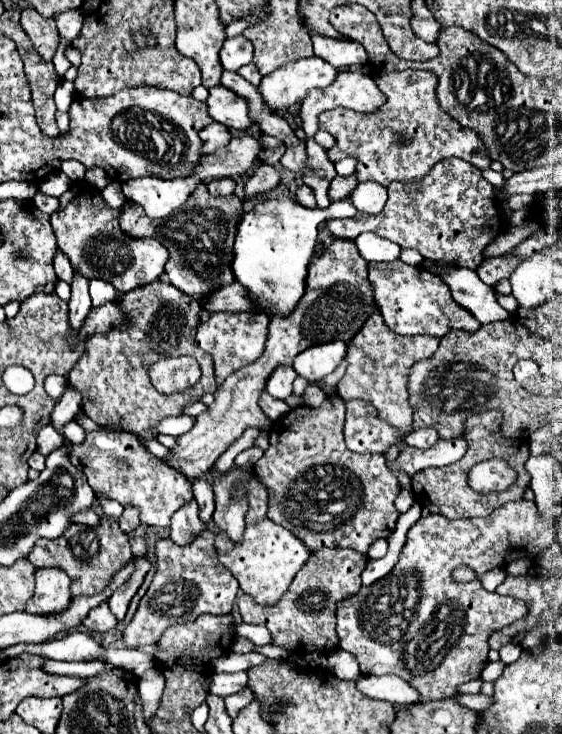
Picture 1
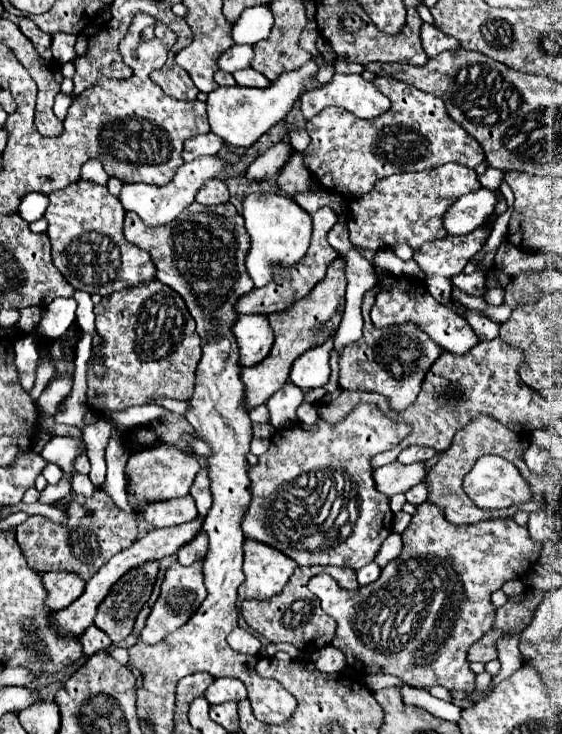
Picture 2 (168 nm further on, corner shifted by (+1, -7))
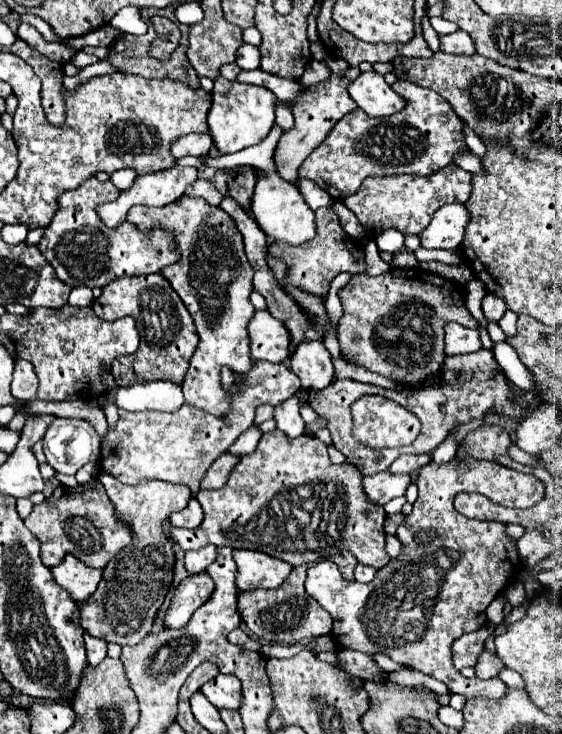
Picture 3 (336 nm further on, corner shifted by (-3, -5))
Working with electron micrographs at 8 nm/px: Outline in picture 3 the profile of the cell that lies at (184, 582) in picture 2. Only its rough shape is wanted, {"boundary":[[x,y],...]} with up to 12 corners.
{"boundary":[[209,573],[187,575],[175,589],[165,627],[185,627],[213,593]]}

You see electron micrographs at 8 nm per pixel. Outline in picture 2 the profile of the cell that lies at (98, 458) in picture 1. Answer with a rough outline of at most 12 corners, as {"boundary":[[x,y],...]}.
{"boundary":[[193,497],[149,503],[145,521],[173,527],[197,517]]}

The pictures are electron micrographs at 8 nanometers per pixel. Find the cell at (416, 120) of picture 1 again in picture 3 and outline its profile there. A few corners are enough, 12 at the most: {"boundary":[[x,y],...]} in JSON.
{"boundary":[[397,81],[405,109],[347,113],[299,177],[333,199],[367,177],[431,175],[467,151],[441,95]]}

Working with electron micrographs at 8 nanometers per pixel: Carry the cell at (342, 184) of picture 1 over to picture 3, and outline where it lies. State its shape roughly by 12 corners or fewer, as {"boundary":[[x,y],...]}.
{"boundary":[[329,207],[299,247],[271,243],[285,285],[325,297],[331,281],[365,269],[363,249]]}

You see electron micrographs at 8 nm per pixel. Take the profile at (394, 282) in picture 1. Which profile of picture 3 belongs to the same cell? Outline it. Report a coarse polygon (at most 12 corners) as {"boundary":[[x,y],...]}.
{"boundary":[[445,325],[445,353],[465,355],[481,349],[477,329]]}

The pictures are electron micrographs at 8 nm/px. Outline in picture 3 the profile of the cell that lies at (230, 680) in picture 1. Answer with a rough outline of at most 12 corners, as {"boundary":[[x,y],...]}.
{"boundary":[[217,675],[201,693],[217,709],[239,709],[241,679]]}

